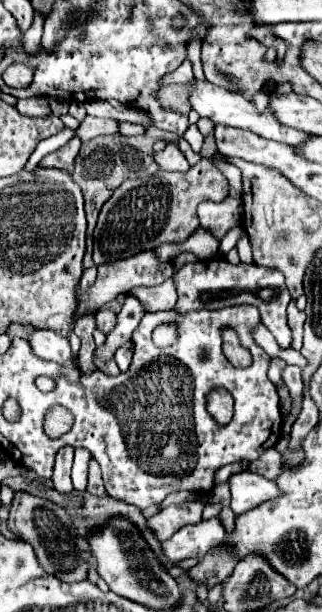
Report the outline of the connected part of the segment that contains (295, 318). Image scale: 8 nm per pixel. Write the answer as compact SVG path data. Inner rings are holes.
M295 301L289 303L289 309L287 309L287 315L289 315L289 327L293 331L293 349L299 351L301 349L301 341L303 341L303 323L305 323L305 313L301 313L297 307L295 307Z

